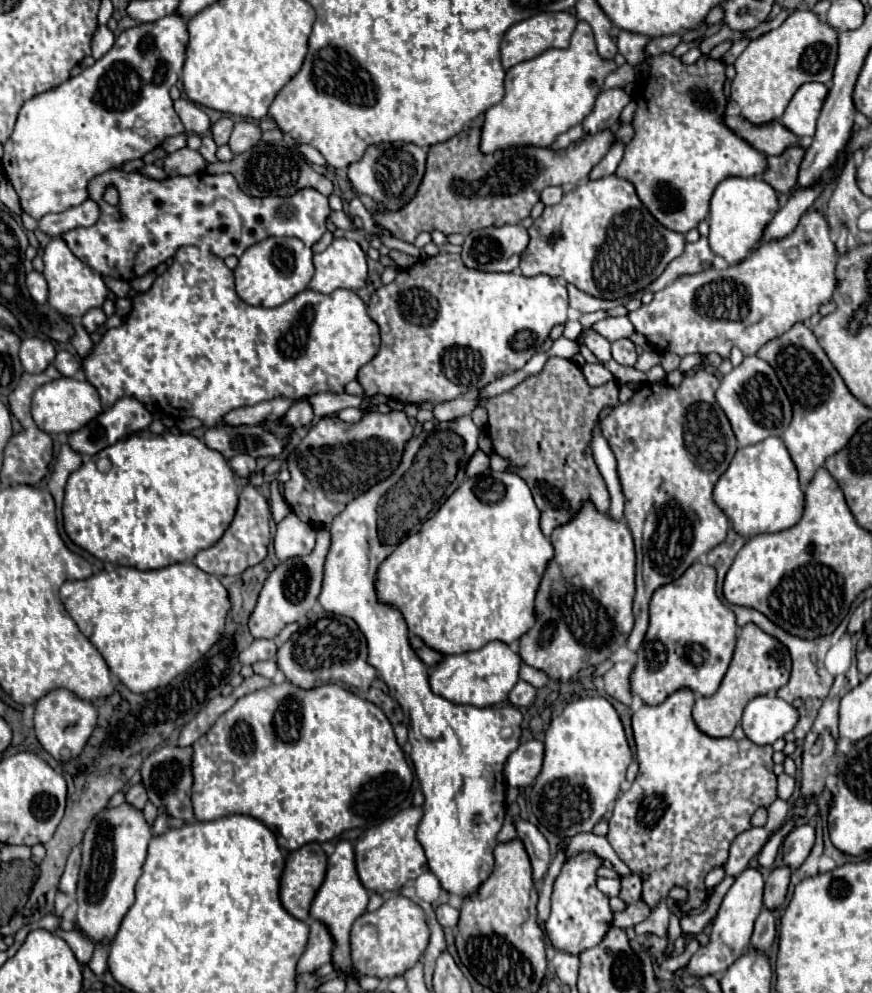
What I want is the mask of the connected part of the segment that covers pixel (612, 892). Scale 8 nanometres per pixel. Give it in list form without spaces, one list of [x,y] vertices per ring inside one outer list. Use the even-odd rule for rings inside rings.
[[[598,877],[596,881],[598,889],[610,897],[616,897],[620,891],[620,879],[608,879],[608,877]]]

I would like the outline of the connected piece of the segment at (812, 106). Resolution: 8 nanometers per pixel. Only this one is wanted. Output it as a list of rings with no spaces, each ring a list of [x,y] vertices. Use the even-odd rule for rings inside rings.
[[[804,83],[792,97],[782,115],[782,125],[798,137],[814,135],[816,119],[820,115],[828,87],[824,83]]]

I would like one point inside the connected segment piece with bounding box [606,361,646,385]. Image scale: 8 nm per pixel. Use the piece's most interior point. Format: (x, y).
(623, 374)

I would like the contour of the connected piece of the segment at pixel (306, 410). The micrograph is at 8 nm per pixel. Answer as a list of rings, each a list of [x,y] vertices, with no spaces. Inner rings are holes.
[[[302,397],[298,399],[290,409],[288,413],[284,415],[284,421],[292,427],[304,427],[304,425],[310,425],[314,419],[314,411],[310,407],[310,401],[308,397]]]

